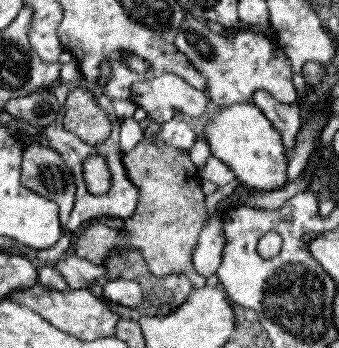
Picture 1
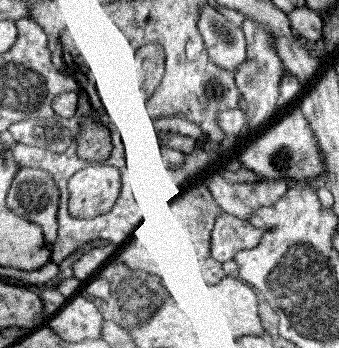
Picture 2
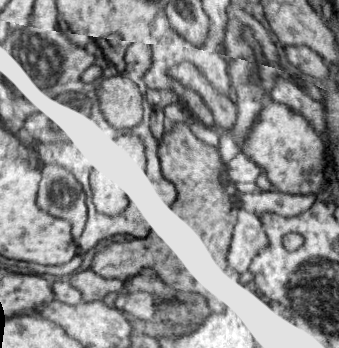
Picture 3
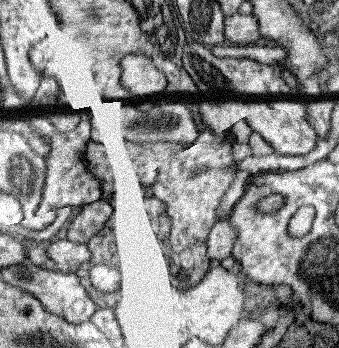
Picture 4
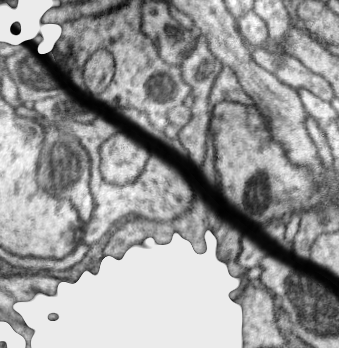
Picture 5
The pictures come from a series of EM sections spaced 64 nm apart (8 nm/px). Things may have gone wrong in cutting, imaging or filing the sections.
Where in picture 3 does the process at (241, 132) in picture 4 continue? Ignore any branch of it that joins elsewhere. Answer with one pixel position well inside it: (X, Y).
(228, 149)

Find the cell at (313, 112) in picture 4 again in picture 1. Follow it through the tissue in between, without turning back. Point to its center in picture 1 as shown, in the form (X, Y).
(286, 118)

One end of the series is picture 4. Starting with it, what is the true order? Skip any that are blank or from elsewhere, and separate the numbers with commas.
4, 1, 3, 2, 5

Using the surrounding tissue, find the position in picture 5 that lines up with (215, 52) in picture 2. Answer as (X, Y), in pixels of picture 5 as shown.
(165, 52)

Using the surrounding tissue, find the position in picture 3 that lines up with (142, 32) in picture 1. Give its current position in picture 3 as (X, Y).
(140, 13)

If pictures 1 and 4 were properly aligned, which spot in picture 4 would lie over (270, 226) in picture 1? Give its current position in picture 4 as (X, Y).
(306, 196)

